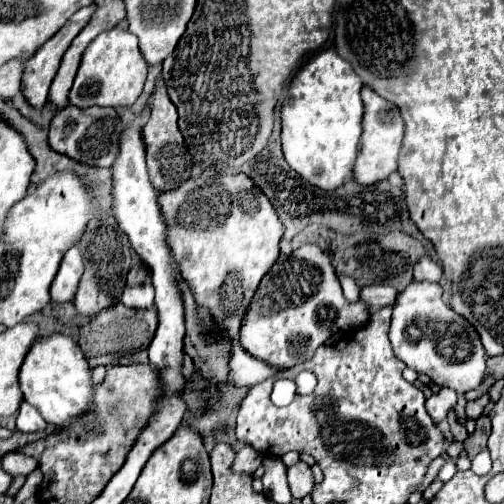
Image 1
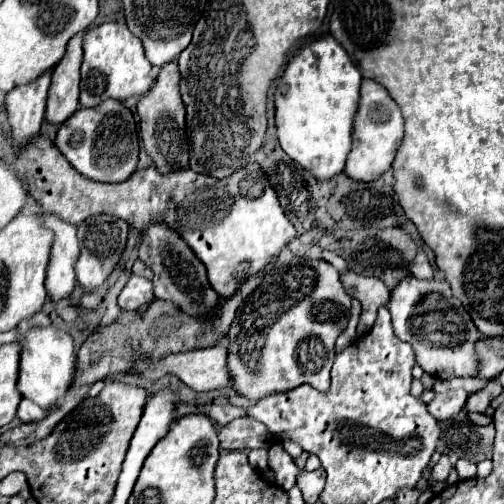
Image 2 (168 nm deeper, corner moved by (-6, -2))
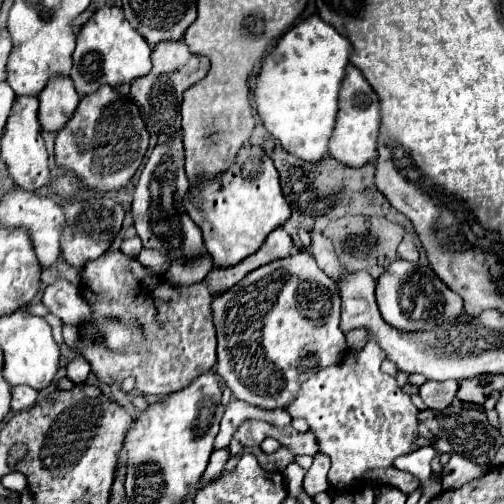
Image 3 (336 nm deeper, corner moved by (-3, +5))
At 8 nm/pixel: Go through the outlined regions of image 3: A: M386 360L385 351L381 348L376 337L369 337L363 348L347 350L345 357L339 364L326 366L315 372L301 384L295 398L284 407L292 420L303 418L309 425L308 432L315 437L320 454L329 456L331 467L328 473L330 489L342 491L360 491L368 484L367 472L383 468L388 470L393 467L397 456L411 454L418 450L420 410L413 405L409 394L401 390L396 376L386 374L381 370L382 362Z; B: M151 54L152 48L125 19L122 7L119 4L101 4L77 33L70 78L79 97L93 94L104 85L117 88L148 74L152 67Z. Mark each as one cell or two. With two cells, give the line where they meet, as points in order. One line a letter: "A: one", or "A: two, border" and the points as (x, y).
A: one
B: one

